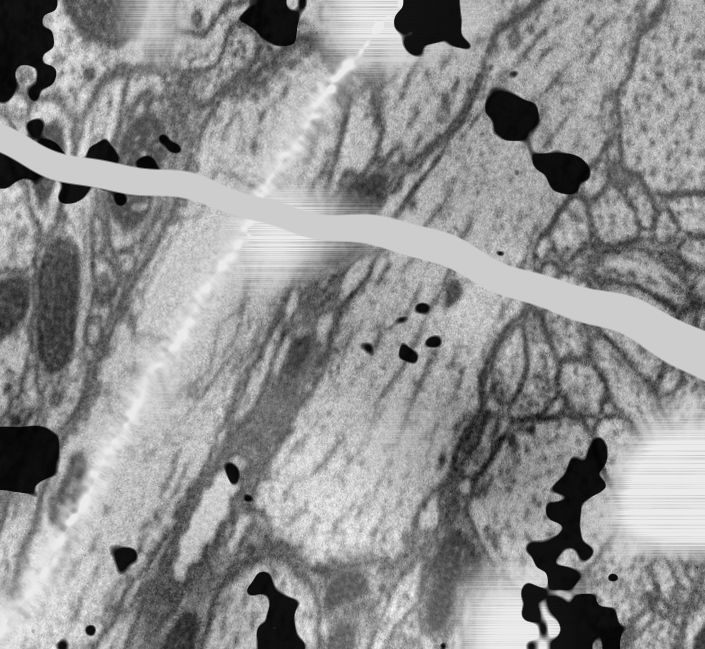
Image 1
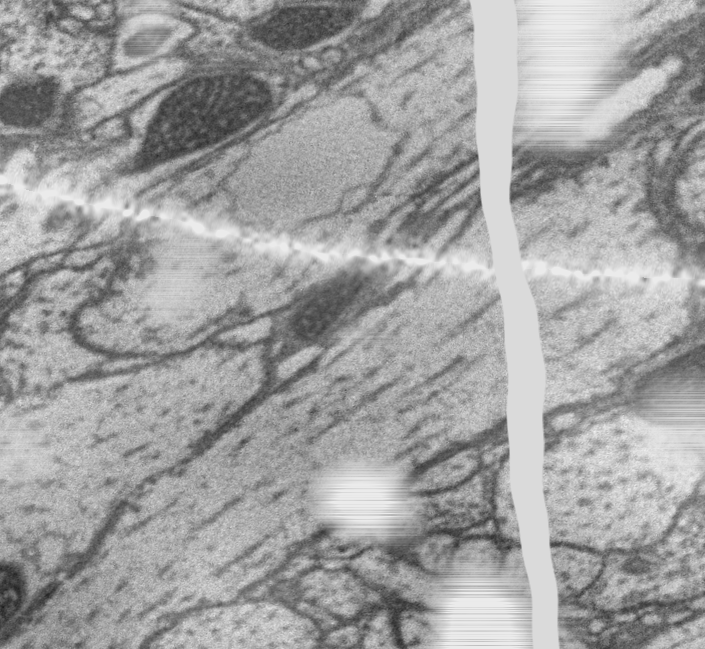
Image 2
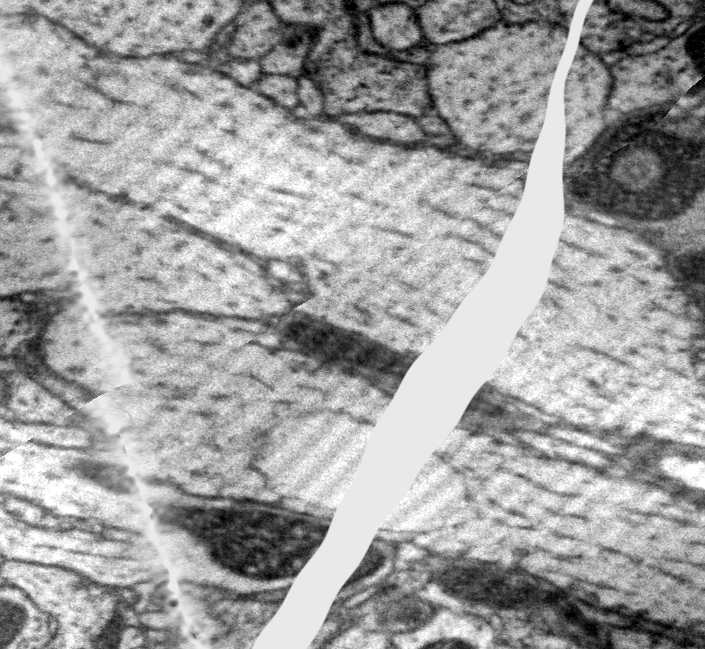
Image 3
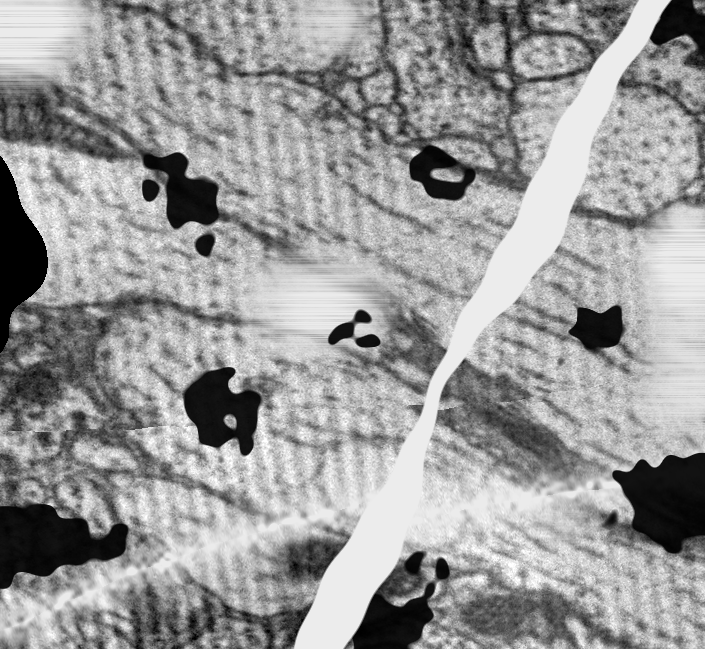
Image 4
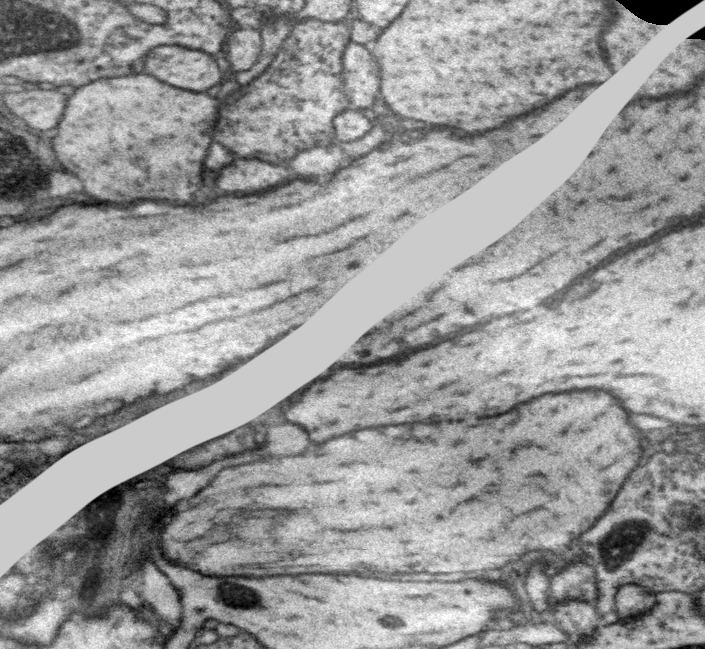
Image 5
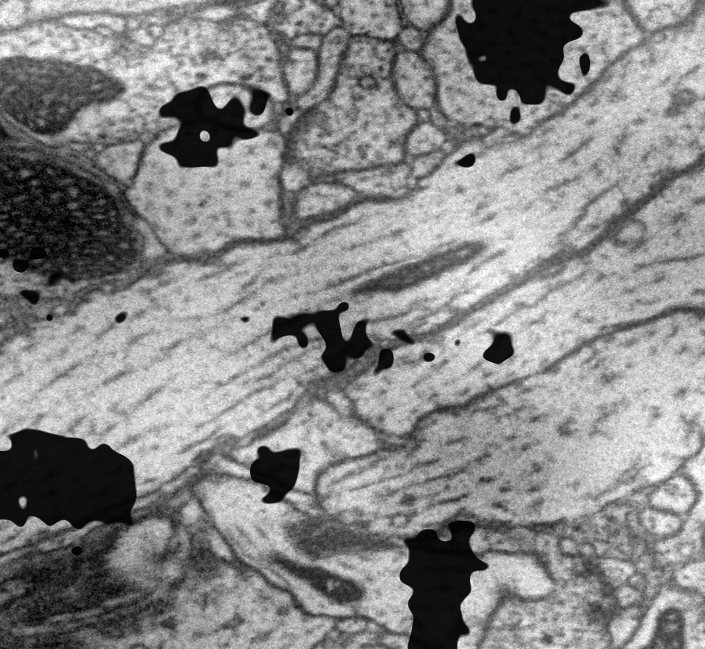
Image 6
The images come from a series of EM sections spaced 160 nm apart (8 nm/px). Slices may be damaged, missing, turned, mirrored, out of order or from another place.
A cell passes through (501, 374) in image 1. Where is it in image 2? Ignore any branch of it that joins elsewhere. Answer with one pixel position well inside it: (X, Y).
(445, 474)

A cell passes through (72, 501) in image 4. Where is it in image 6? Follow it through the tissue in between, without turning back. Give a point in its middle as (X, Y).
(678, 495)

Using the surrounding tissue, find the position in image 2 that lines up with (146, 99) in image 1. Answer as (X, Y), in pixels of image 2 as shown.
(148, 123)

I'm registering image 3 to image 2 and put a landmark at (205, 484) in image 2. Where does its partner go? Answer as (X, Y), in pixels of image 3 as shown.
(161, 176)

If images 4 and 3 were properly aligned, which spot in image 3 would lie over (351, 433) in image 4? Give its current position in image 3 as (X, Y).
(300, 415)

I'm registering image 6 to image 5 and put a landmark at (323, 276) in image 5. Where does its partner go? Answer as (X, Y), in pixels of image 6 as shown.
(411, 286)

